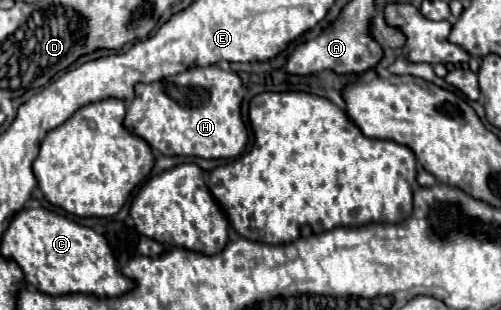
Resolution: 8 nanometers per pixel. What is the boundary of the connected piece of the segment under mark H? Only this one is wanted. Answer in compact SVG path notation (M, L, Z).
M214 65L194 67L154 83L138 83L134 89L134 99L126 105L124 127L136 137L144 139L152 149L162 155L182 155L182 157L202 157L202 159L230 159L238 157L246 147L248 133L242 123L240 103L244 99L244 85L240 77L232 71L222 71Z

